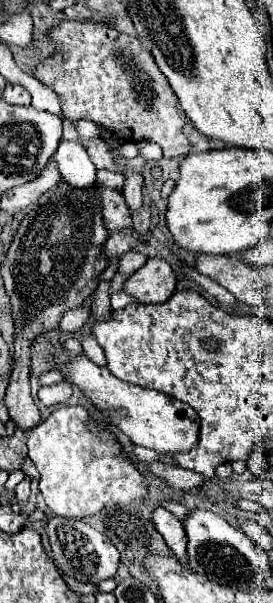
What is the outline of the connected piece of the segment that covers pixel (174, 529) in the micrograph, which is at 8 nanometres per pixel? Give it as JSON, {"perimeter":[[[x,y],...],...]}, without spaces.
{"perimeter":[[[158,507],[152,513],[152,523],[156,531],[162,535],[162,539],[166,541],[166,545],[170,547],[170,551],[178,559],[186,559],[186,537],[184,537],[184,527],[180,525],[180,519],[176,519],[166,509]]]}

